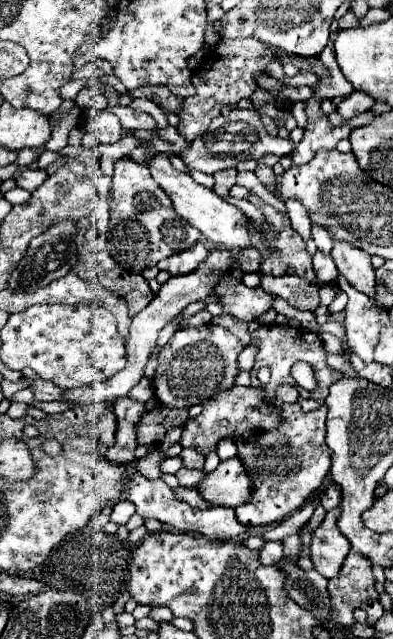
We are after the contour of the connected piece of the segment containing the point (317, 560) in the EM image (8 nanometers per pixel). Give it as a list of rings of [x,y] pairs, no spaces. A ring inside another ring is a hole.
[[[338,506],[330,510],[324,522],[312,534],[312,544],[310,544],[312,562],[314,568],[326,578],[336,578],[340,574],[340,568],[350,552],[348,538],[344,538],[344,534],[336,526],[340,512],[342,510]]]

